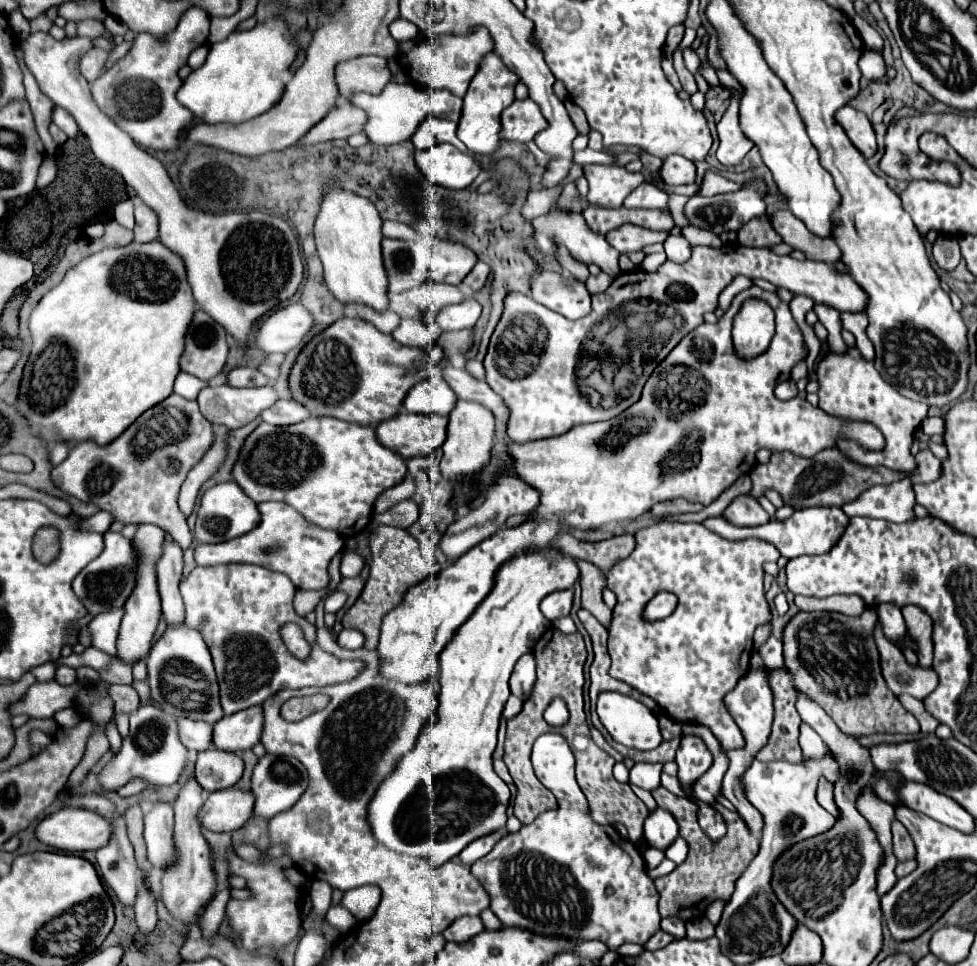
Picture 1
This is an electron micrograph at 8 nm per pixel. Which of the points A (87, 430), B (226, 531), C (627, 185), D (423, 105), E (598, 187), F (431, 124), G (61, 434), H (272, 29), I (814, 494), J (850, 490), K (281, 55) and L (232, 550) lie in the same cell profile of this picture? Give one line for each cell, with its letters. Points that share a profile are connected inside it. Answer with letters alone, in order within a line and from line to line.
A G
B
C E
D
F
H K
I J
L

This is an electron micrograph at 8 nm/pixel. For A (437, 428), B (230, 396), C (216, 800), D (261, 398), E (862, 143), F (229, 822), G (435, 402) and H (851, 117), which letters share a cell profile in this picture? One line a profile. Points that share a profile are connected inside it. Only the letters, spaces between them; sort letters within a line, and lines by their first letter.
A
B D
C F
E H
G

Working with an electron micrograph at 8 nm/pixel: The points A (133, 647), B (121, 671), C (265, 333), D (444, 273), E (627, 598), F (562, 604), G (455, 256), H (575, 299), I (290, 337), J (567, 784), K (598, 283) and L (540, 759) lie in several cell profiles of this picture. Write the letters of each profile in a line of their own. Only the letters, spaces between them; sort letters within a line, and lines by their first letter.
A
B
C I
D G
E
F
H
J L
K

